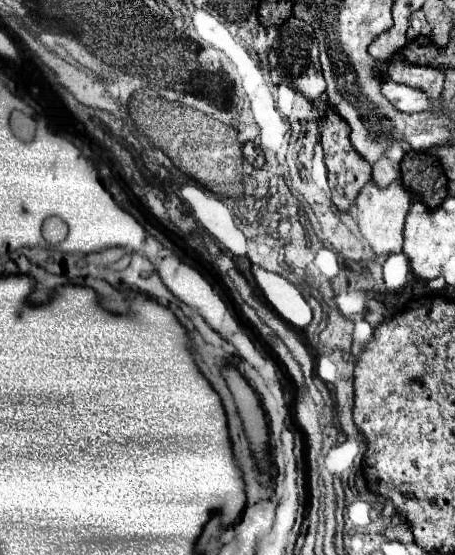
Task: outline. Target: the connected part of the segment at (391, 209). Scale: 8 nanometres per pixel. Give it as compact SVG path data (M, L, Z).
M397 178L391 186L375 186L375 180L369 180L367 186L357 194L355 206L357 206L357 224L367 240L367 244L373 248L375 254L393 254L403 248L403 222L405 214L413 202L411 192L407 186L403 186L403 180Z

